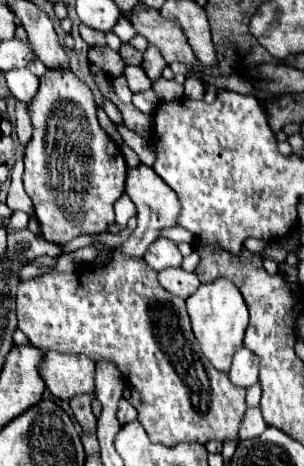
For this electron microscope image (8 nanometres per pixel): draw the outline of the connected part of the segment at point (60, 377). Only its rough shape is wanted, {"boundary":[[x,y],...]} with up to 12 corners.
{"boundary":[[46,352],[42,378],[54,398],[94,392],[94,362]]}

